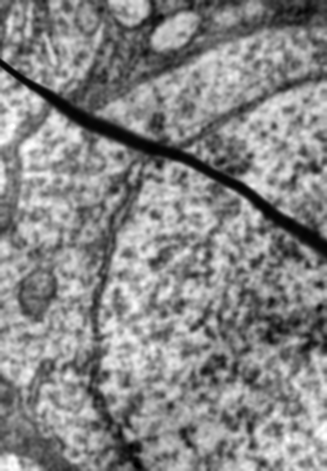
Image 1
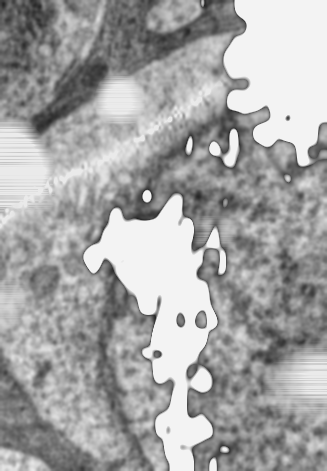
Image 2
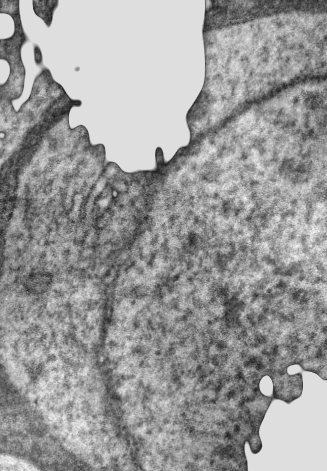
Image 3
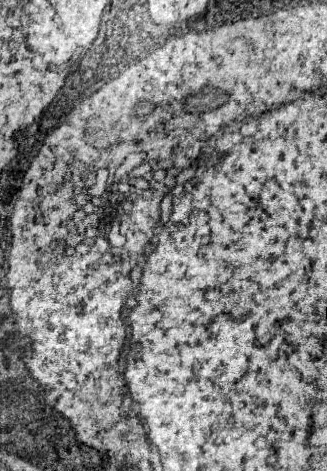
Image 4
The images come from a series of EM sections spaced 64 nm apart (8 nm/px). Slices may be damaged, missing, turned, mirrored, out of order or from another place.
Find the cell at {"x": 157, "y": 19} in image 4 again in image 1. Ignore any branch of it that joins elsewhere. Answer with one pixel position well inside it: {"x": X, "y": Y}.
{"x": 175, "y": 33}

